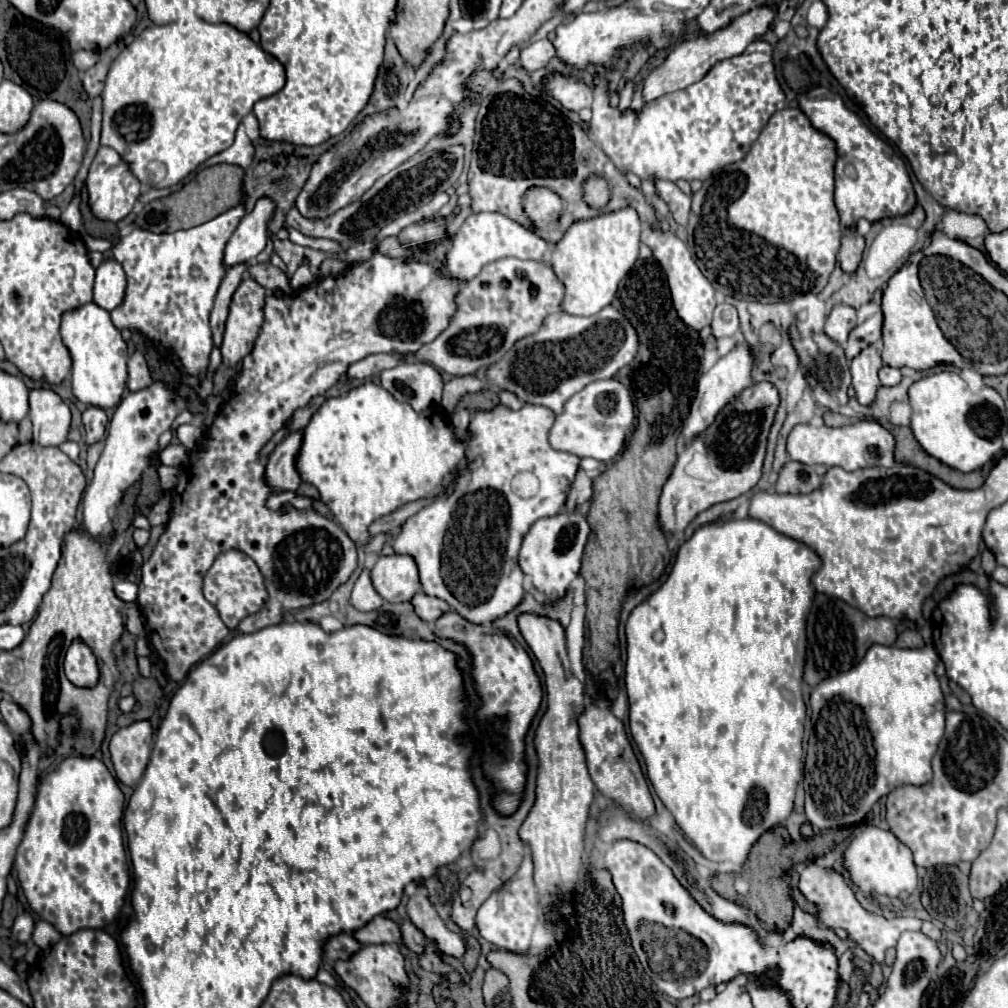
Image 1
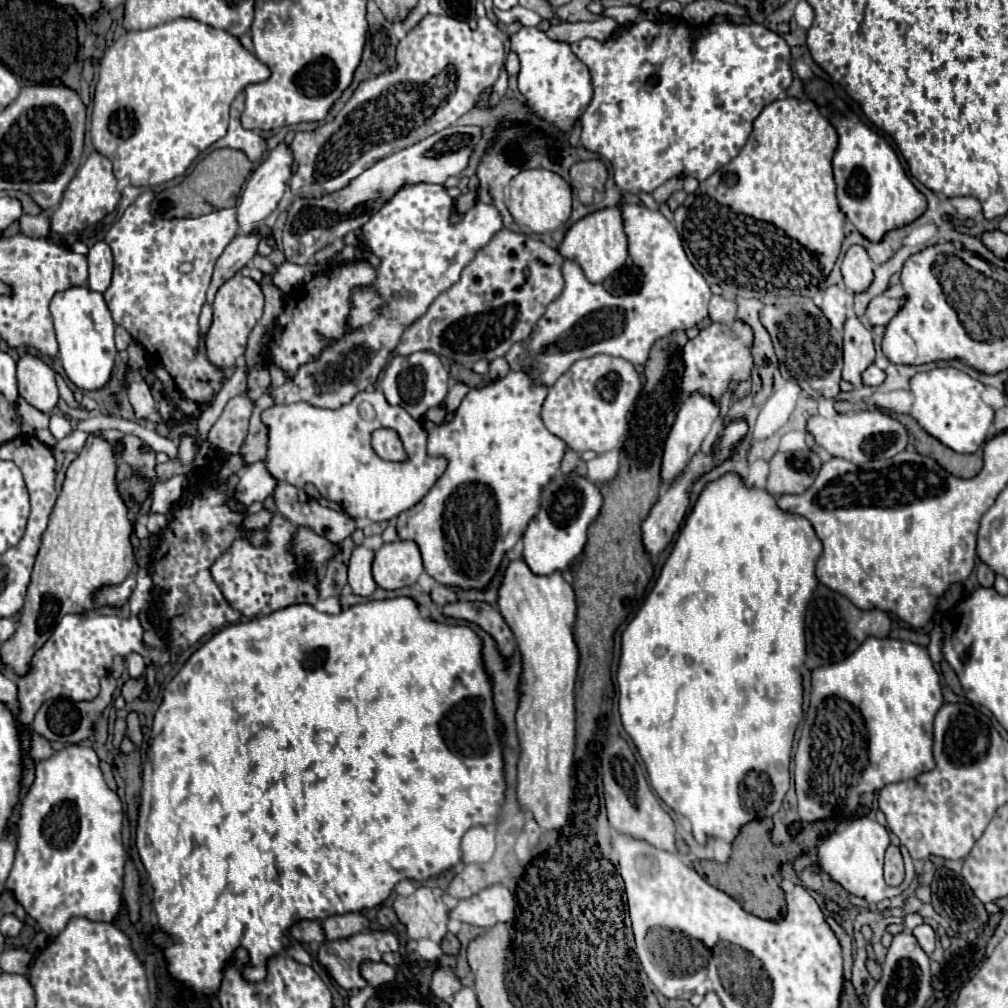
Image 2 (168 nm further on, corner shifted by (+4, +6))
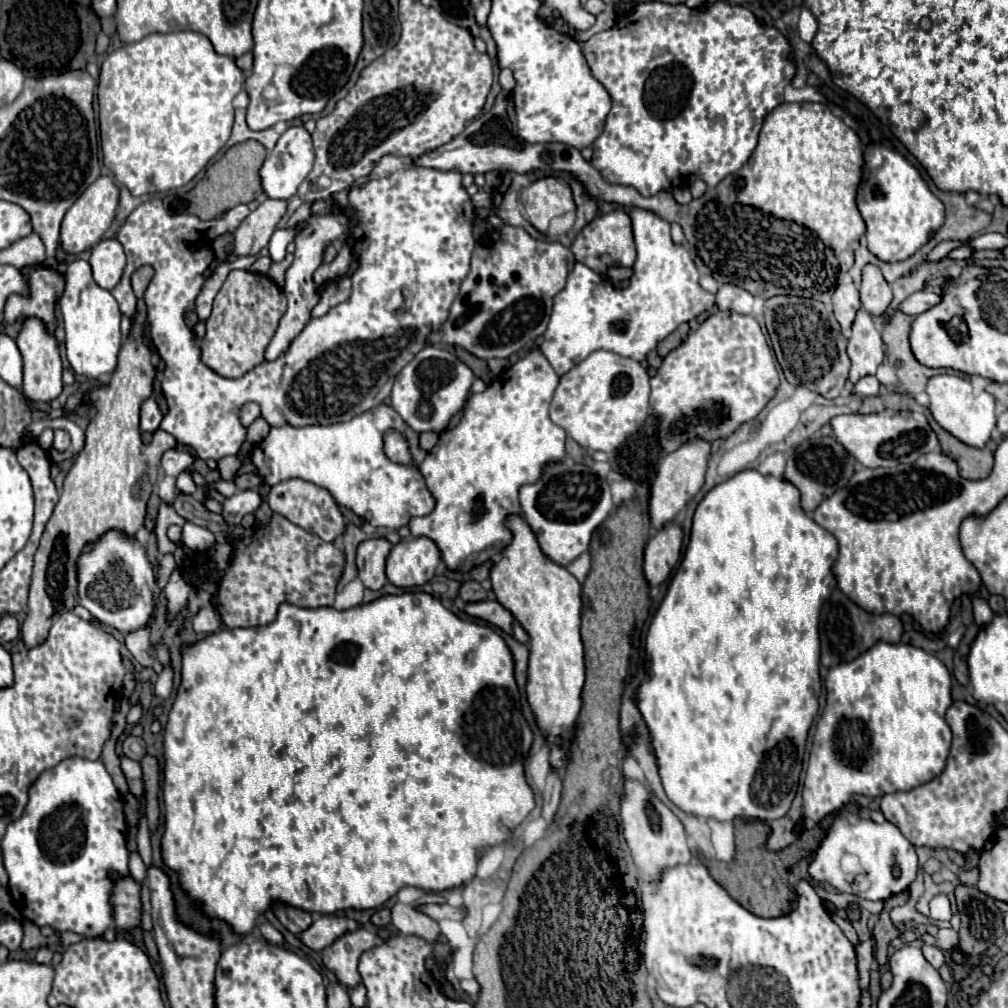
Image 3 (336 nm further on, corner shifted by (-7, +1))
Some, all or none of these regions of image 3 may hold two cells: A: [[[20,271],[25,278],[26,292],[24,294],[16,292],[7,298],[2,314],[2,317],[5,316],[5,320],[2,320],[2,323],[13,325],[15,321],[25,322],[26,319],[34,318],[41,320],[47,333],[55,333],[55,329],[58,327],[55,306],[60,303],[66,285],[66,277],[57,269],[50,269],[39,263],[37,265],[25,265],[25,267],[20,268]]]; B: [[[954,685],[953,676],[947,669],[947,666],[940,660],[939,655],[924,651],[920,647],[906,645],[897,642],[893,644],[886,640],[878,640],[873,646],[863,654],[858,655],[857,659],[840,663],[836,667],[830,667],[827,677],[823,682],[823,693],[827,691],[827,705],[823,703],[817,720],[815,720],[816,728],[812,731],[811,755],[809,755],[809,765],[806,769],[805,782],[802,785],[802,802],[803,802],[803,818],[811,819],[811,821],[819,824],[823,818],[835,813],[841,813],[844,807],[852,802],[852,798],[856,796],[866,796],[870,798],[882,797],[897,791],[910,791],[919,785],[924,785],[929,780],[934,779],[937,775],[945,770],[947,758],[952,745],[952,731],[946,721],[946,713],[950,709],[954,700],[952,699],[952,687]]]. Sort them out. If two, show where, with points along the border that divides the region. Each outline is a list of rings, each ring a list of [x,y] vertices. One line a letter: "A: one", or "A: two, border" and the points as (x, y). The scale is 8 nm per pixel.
A: one
B: one

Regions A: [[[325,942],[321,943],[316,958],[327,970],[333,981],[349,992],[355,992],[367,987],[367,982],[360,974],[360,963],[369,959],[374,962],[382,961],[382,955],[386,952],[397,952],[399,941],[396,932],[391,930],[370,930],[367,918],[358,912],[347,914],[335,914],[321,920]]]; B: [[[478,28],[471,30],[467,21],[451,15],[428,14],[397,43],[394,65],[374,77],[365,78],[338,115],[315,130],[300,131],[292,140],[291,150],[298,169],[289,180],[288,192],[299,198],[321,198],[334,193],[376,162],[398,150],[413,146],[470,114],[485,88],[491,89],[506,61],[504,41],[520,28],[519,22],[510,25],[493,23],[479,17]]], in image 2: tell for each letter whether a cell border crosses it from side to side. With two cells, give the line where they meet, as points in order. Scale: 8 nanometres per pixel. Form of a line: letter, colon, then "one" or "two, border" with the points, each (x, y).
A: two, border (368, 929), (365, 928), (347, 937), (325, 941)
B: one

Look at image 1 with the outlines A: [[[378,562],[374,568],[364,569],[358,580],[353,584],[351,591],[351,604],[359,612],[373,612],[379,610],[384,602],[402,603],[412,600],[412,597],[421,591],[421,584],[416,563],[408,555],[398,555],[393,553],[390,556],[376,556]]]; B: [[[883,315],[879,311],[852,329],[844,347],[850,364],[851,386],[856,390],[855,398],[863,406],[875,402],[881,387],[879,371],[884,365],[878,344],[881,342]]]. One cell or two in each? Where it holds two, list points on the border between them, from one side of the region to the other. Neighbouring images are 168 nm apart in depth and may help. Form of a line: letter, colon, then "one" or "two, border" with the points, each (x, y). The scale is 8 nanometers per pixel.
A: two, border (369, 568), (369, 578), (373, 588), (385, 601)
B: two, border (876, 344), (873, 343), (864, 347), (849, 363)

